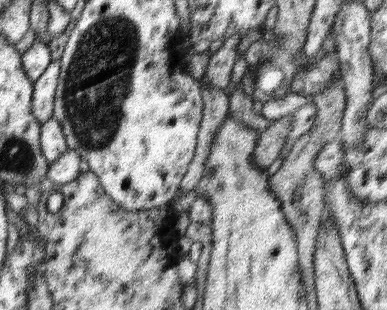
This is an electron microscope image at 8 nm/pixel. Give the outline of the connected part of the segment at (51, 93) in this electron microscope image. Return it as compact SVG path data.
M59 60L50 62L44 73L34 82L32 111L41 124L53 117L60 68Z

